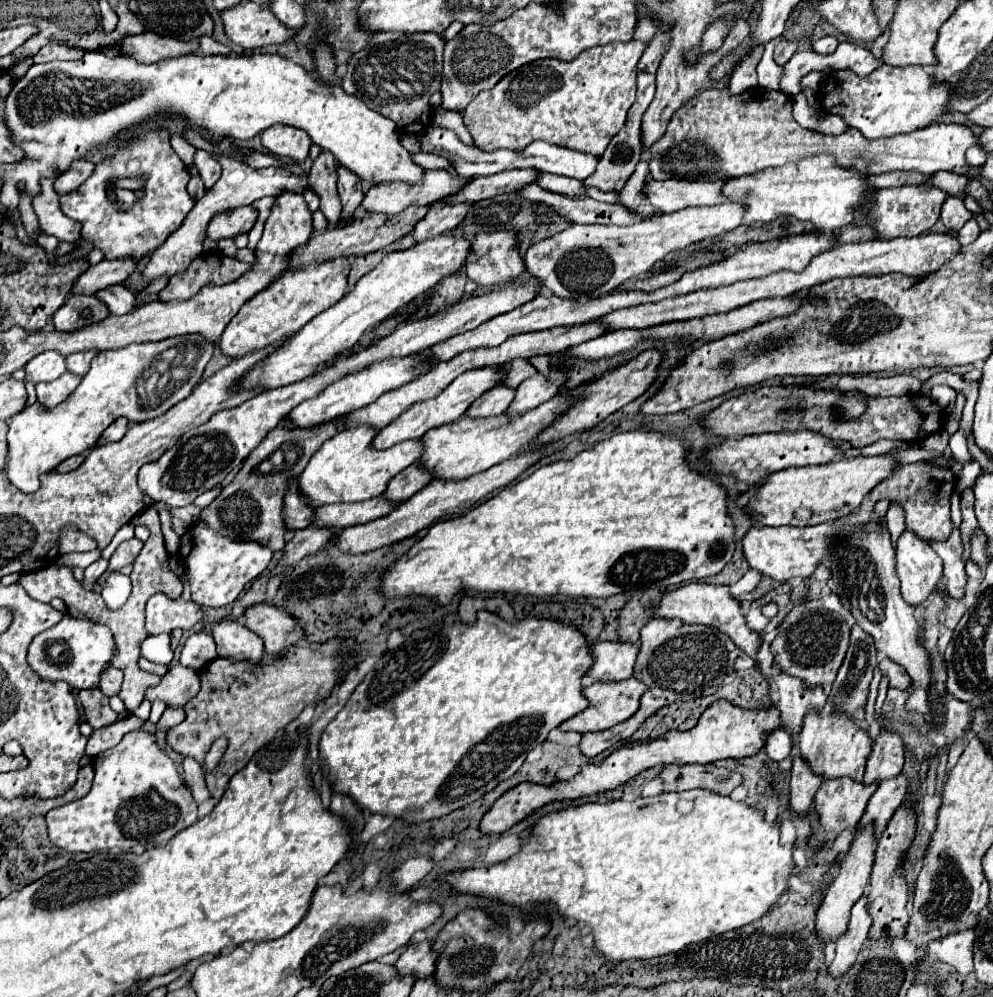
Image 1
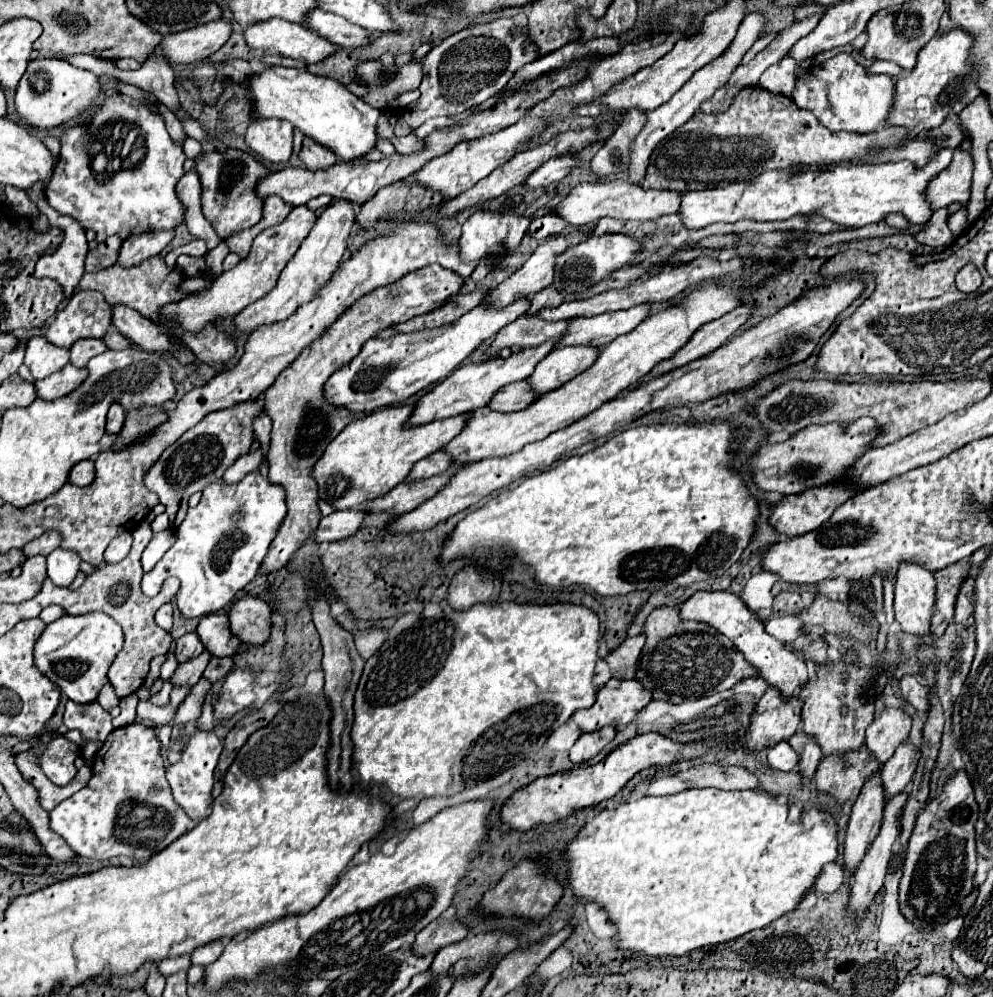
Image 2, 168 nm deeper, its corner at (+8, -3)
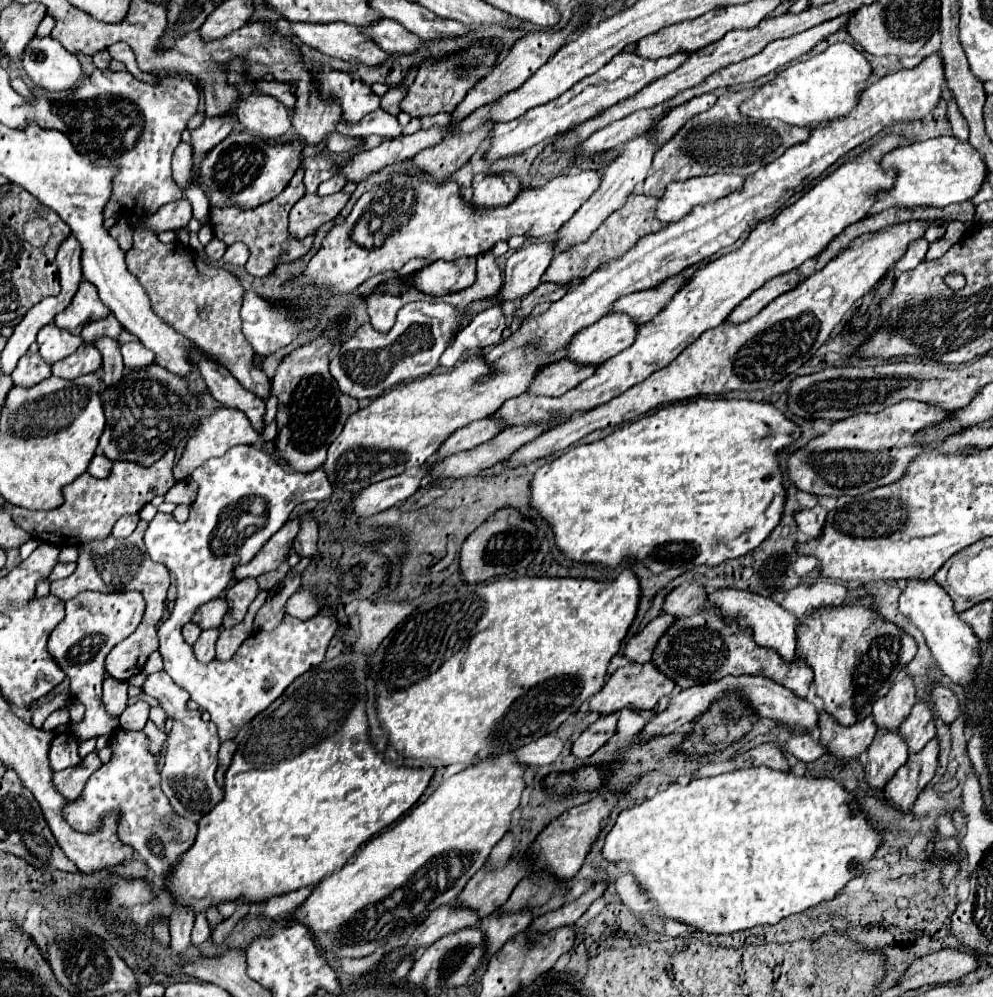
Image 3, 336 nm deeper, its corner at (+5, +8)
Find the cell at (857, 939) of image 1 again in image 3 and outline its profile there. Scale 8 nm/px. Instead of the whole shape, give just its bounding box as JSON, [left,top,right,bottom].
[884,737,938,811]

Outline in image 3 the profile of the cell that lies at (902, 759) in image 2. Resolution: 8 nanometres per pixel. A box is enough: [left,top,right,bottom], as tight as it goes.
[900,701,936,753]

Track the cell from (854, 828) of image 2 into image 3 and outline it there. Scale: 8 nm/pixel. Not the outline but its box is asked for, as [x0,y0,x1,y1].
[866,729,908,789]

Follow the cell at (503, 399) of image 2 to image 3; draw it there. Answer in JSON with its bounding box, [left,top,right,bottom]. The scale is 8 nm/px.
[528,359,598,397]

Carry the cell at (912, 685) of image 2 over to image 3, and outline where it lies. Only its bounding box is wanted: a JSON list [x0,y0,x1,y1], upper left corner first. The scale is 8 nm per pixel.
[932,685,960,723]

